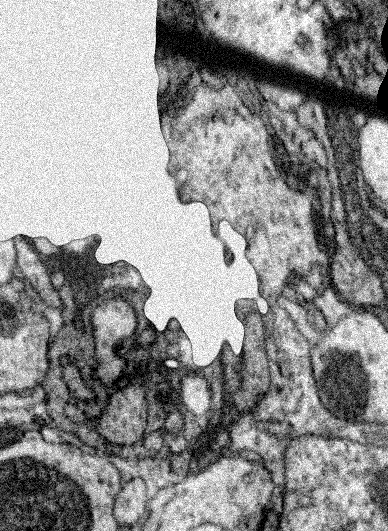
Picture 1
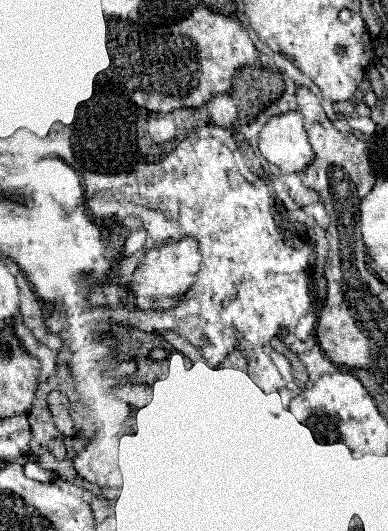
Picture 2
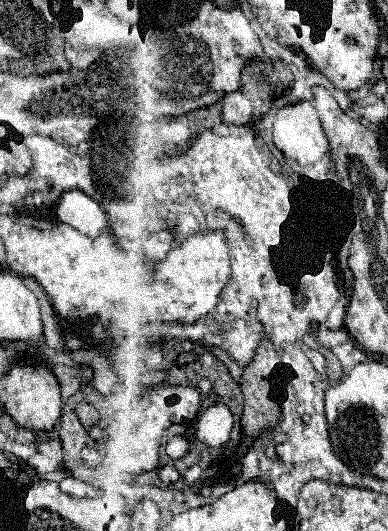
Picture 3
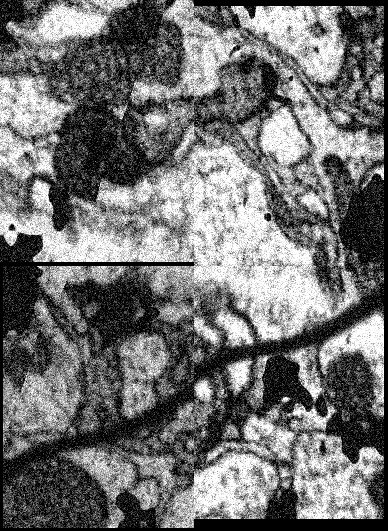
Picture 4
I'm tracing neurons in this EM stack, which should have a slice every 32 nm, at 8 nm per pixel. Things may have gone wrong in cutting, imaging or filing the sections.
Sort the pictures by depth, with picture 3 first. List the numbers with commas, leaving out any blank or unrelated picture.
3, 2, 1, 4

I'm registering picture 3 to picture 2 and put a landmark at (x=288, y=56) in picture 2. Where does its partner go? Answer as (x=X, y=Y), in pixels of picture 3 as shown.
(x=297, y=51)

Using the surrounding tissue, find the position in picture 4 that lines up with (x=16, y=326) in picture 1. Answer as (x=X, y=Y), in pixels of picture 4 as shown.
(x=46, y=356)

